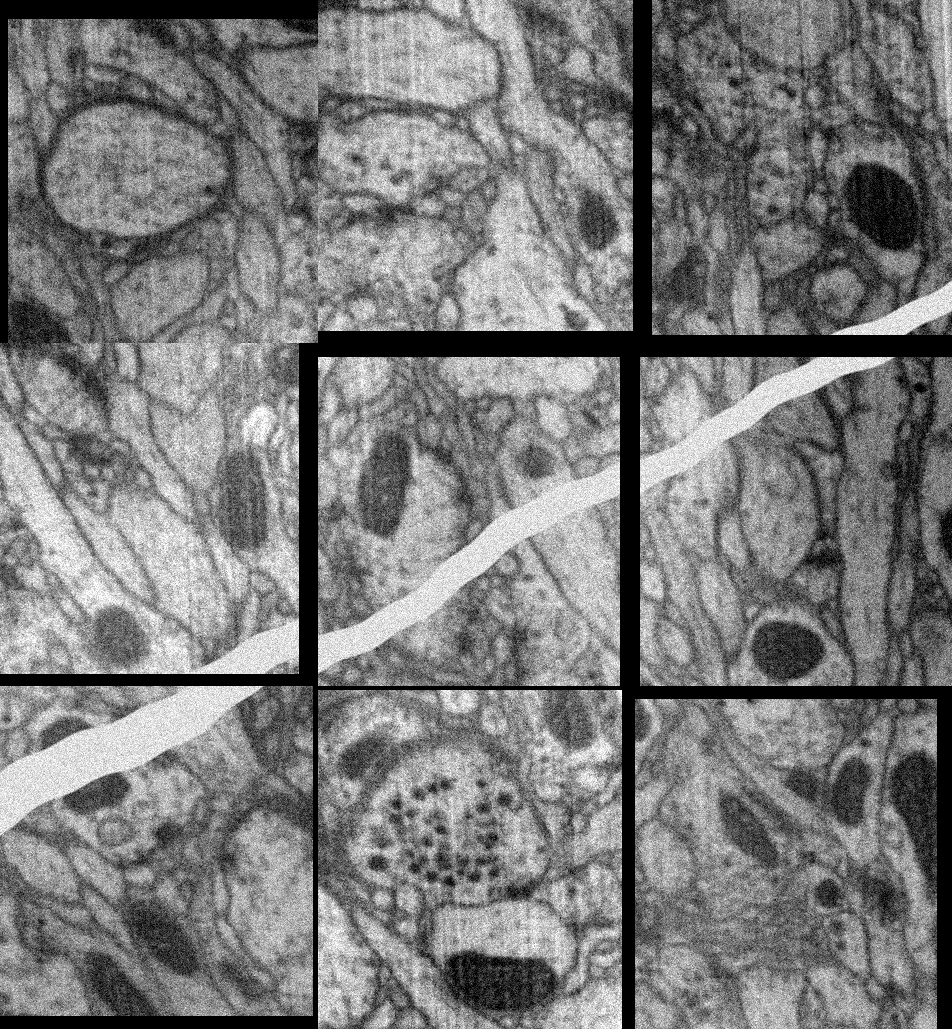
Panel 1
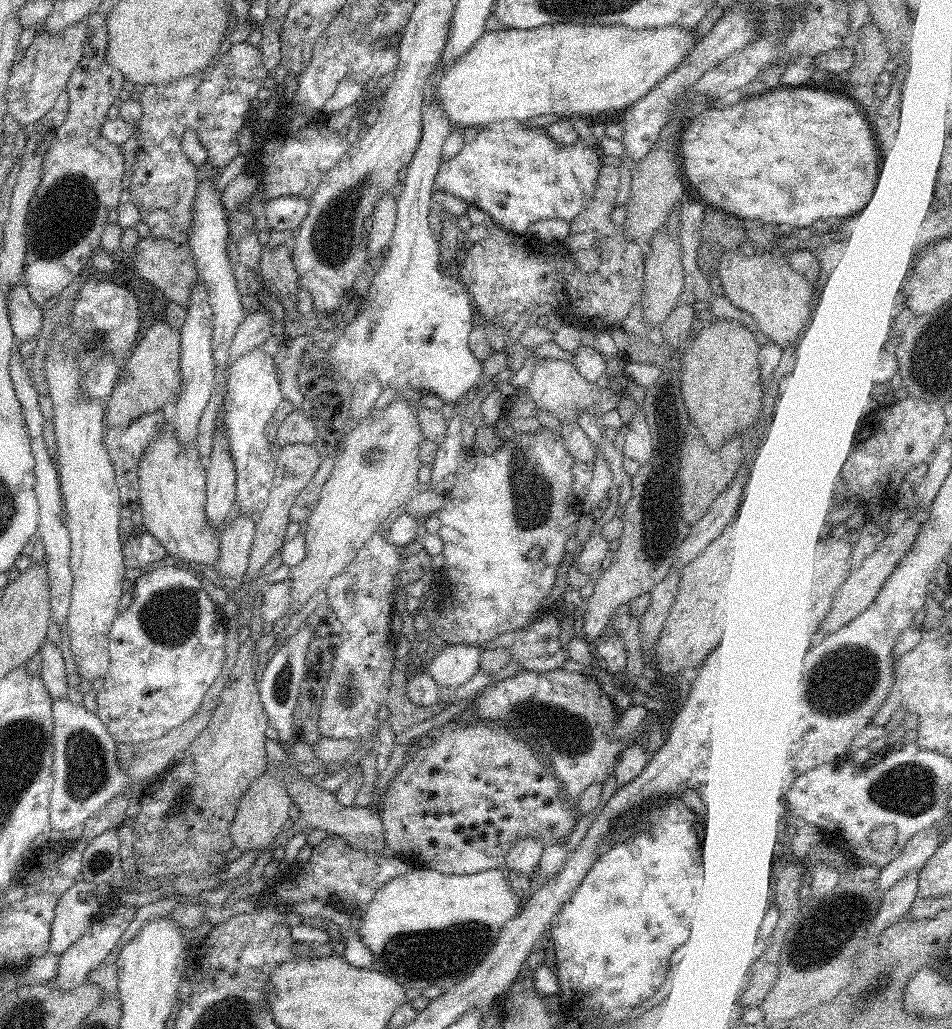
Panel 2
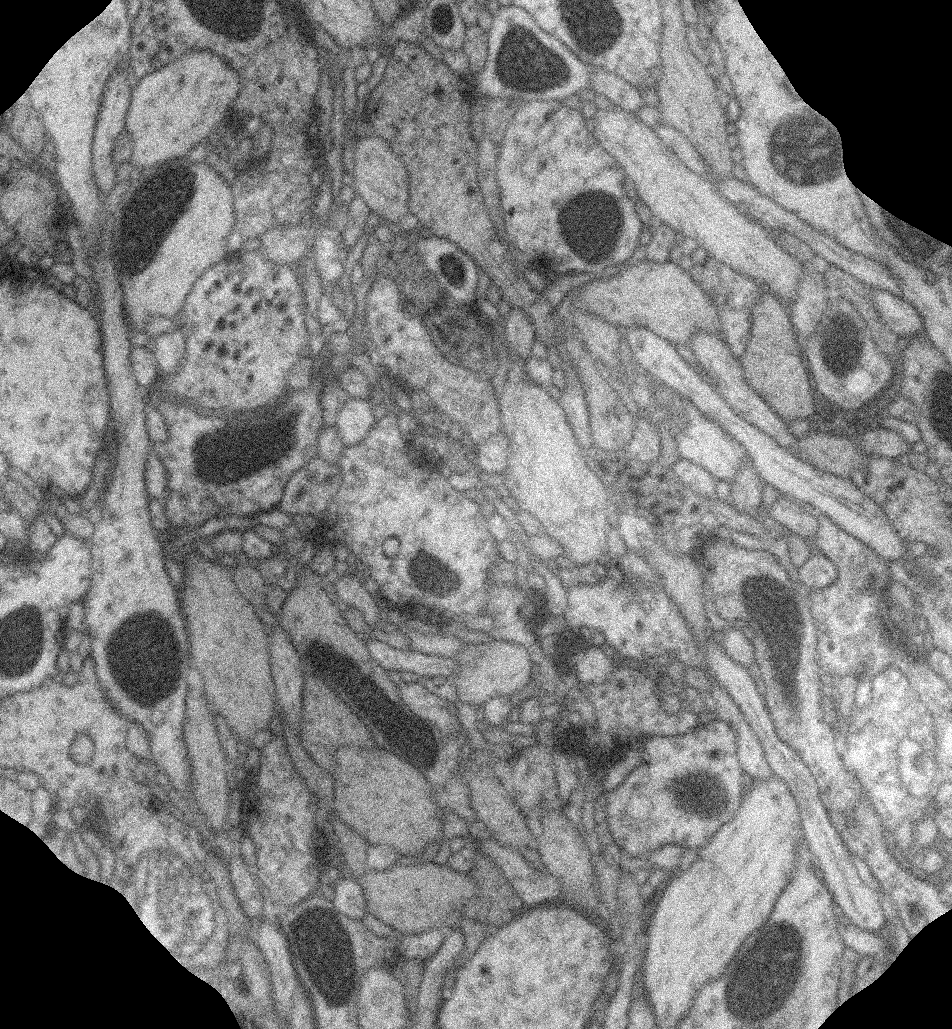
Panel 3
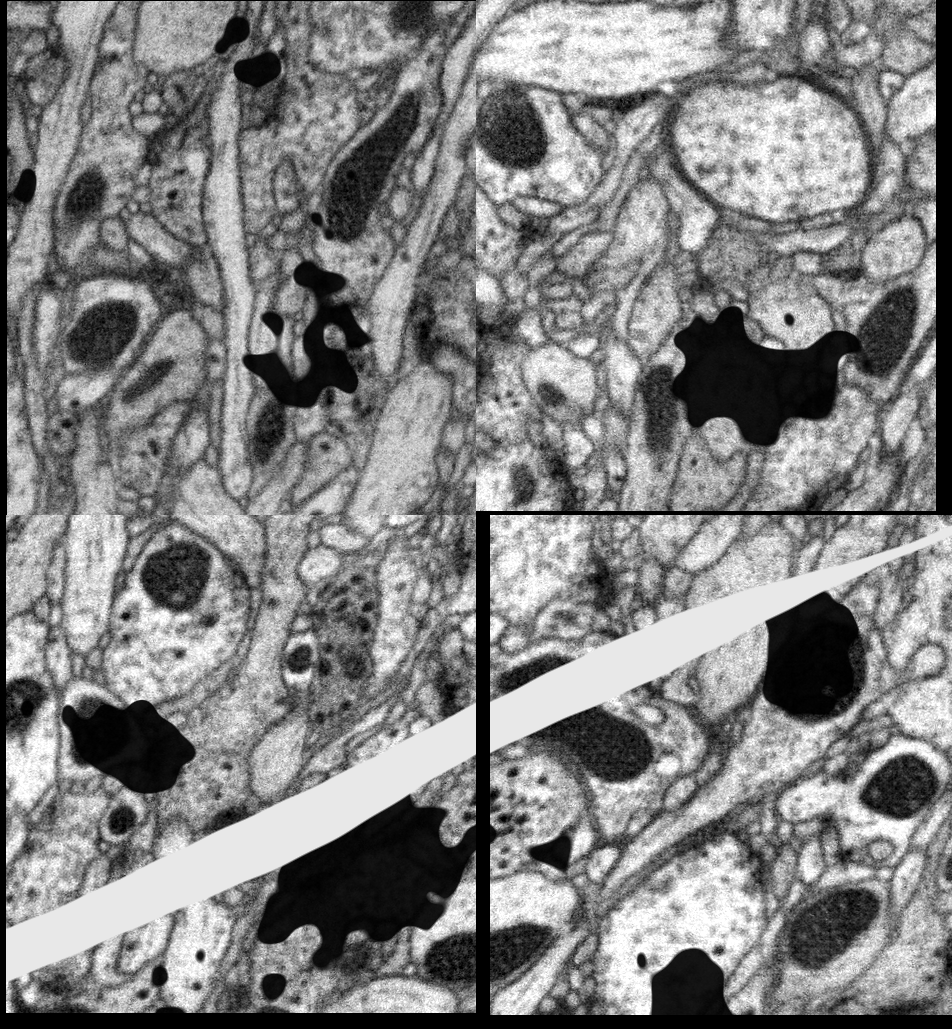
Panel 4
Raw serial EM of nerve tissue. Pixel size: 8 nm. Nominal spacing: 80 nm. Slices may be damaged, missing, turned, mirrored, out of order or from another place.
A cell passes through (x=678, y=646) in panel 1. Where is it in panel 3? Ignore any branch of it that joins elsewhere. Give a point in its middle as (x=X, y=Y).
(x=518, y=334)

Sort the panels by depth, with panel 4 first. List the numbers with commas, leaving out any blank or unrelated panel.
4, 3, 2, 1

